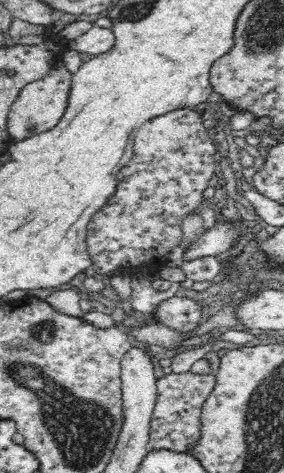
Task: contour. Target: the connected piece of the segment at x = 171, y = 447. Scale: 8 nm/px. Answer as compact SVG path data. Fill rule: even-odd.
M171 373L158 380L158 397L149 429L148 454L159 450L186 454L199 437L199 415L204 401L215 385L215 376L211 374Z

